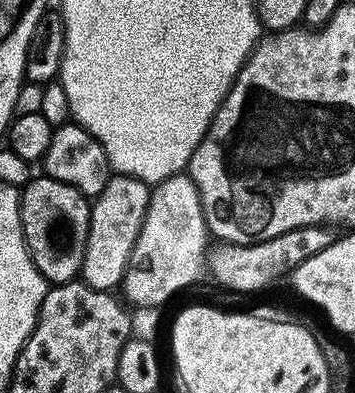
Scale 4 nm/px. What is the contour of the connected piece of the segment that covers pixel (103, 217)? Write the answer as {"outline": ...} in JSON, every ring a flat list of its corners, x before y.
{"outline":[[116,175,110,185,106,185,103,198,92,208,90,237,86,245,82,282,90,289,112,293,121,286,130,265,132,250,134,245,138,245,142,225,150,209,152,192,151,186,140,179,131,179,128,175]]}

